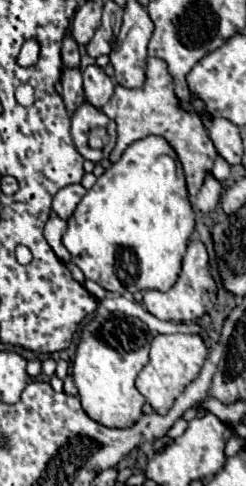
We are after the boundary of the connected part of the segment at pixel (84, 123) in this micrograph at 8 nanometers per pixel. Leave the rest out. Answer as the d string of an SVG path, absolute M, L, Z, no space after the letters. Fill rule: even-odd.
M84 102L72 116L72 140L76 144L76 150L86 160L100 162L106 158L106 154L102 150L94 150L88 146L88 134L92 128L116 128L116 124L100 110L94 110L94 106Z

